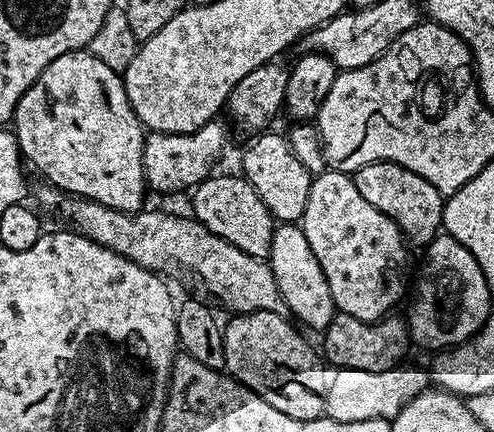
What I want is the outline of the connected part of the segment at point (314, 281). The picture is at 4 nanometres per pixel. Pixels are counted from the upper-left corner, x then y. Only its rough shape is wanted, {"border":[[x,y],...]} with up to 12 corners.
{"border":[[298,223],[276,227],[269,263],[304,329],[337,311],[325,270]]}

